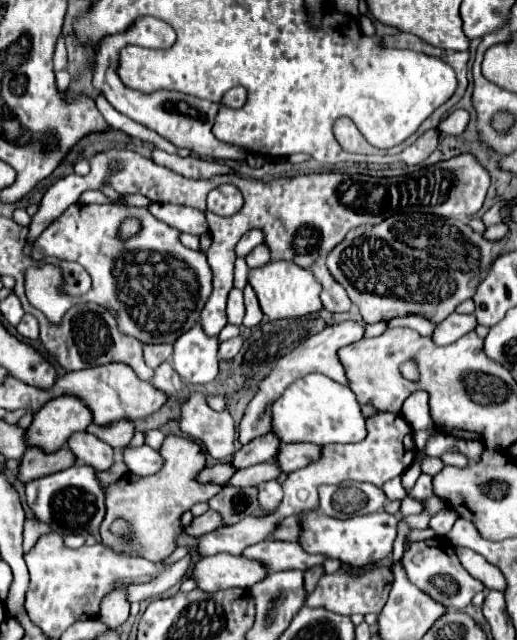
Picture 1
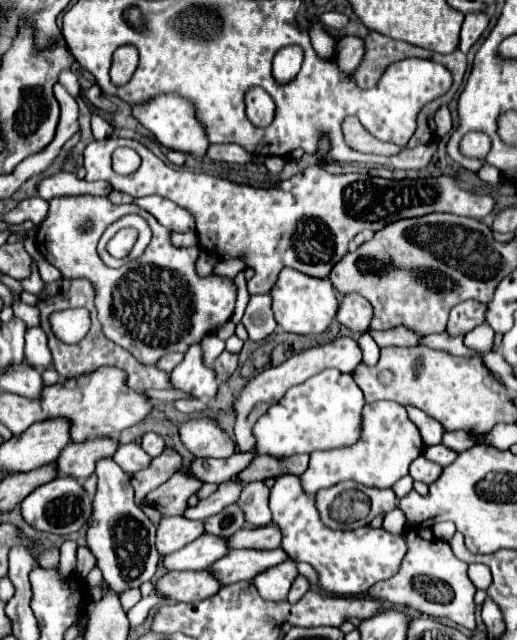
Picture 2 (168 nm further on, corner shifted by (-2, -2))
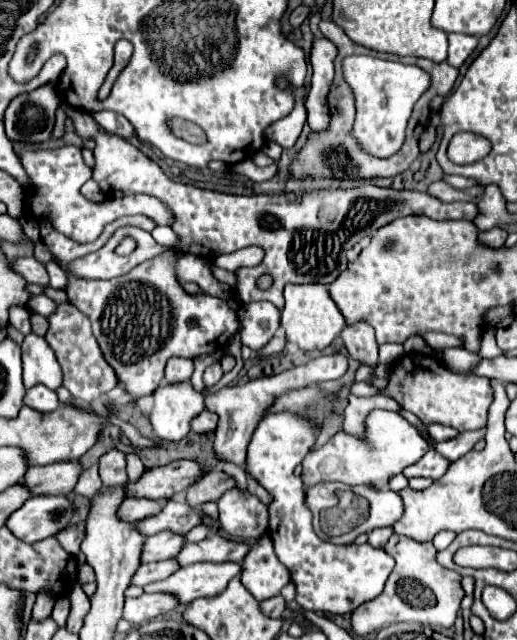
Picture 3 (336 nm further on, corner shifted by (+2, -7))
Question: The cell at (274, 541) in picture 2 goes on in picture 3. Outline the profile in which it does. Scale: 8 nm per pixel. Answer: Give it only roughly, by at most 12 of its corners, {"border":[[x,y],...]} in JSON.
{"border":[[219,534],[185,544],[181,566],[193,562],[243,562],[251,546]]}

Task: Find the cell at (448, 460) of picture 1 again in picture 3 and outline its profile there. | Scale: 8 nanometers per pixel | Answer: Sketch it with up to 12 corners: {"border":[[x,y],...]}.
{"border":[[429,424],[427,430],[435,442],[459,436],[455,428]]}

